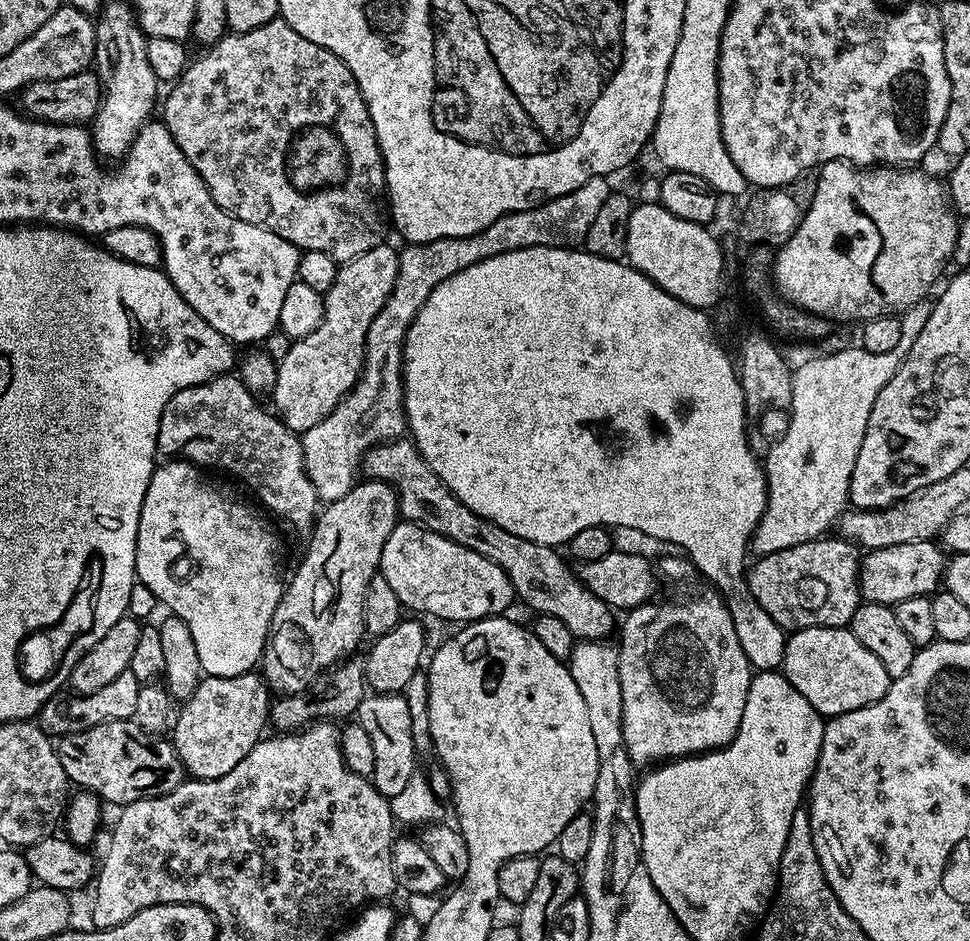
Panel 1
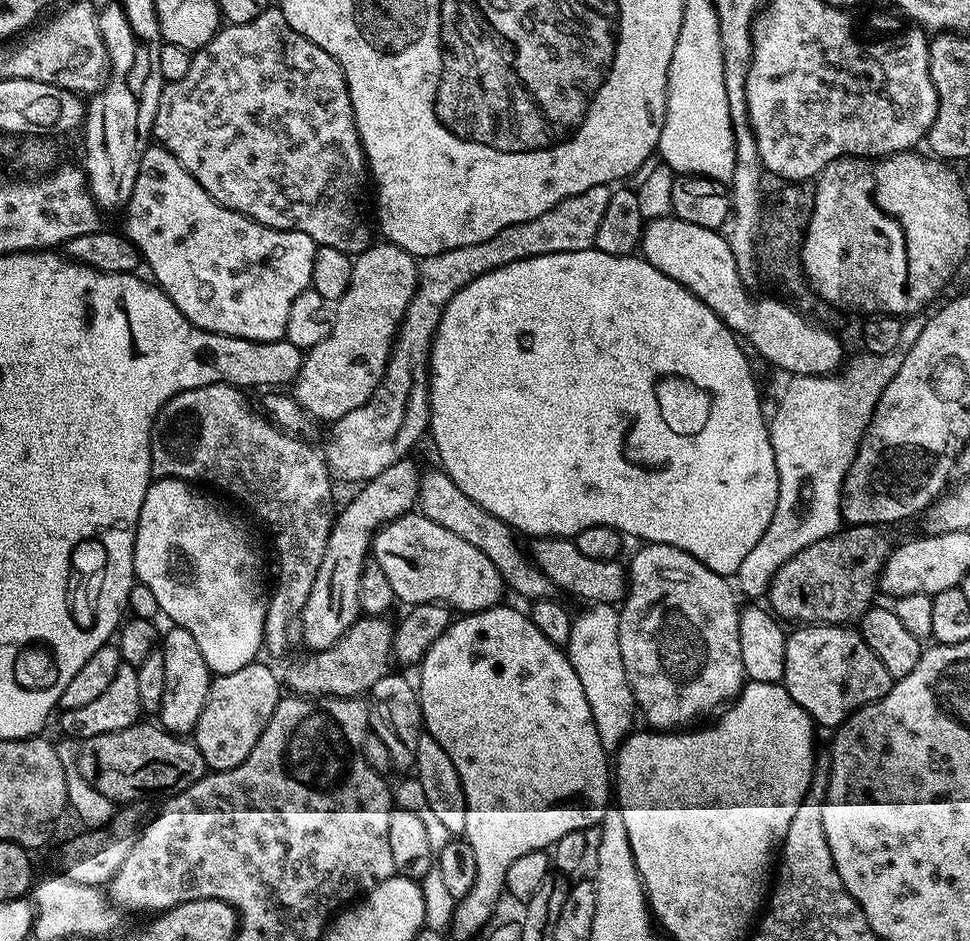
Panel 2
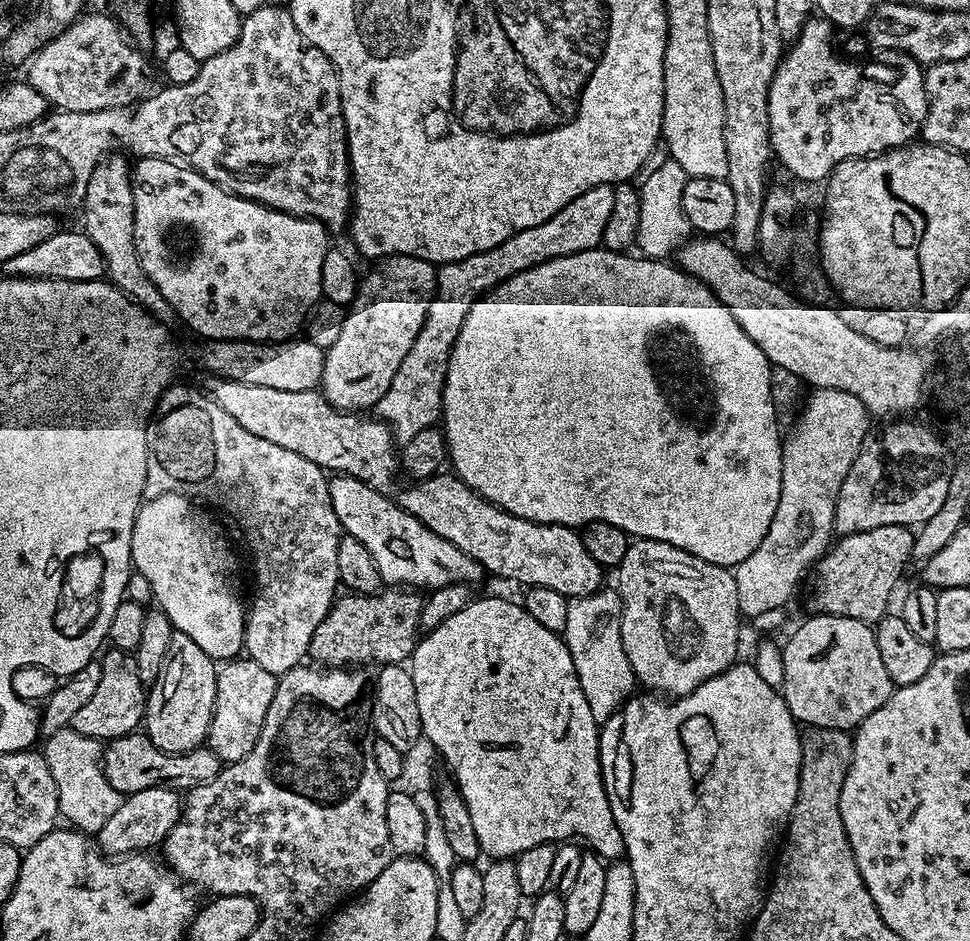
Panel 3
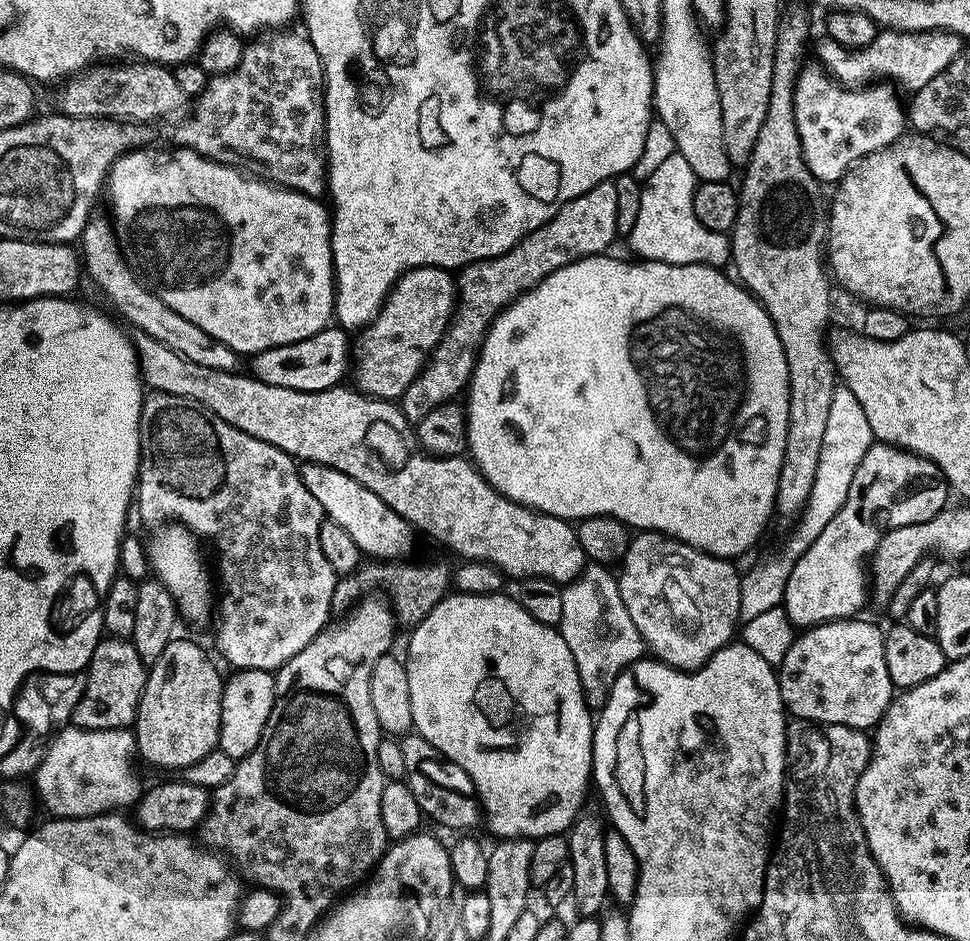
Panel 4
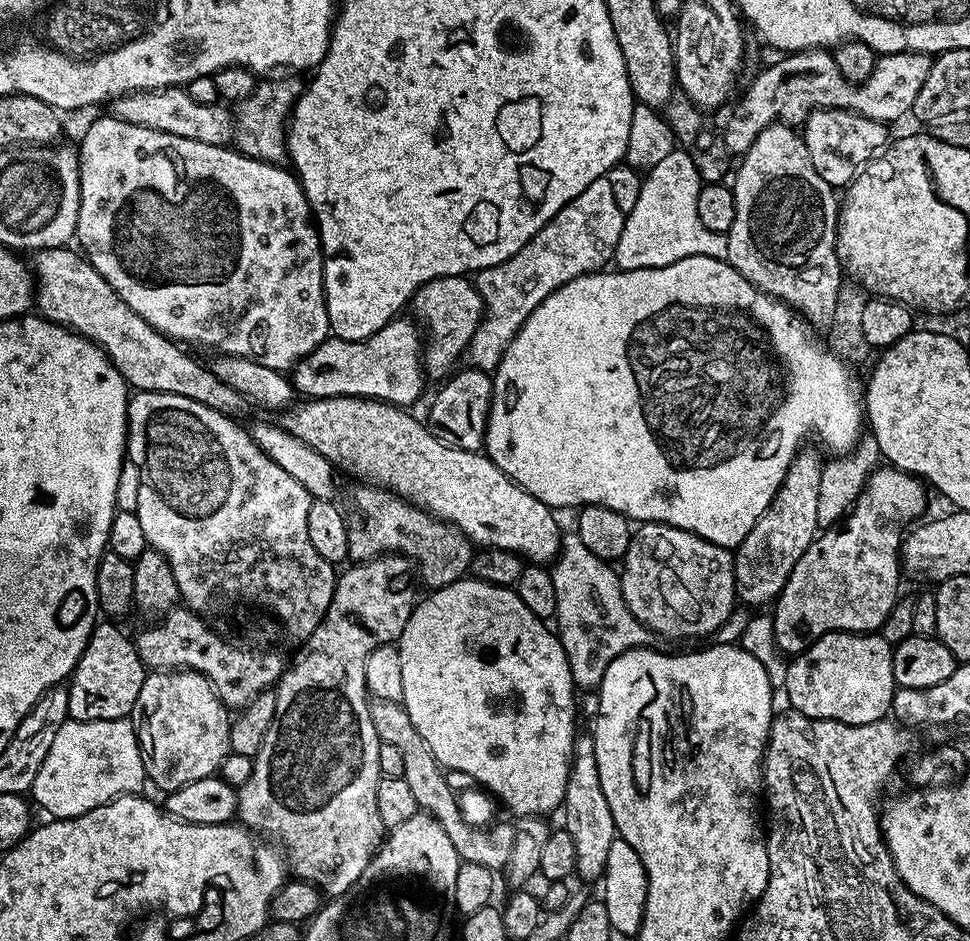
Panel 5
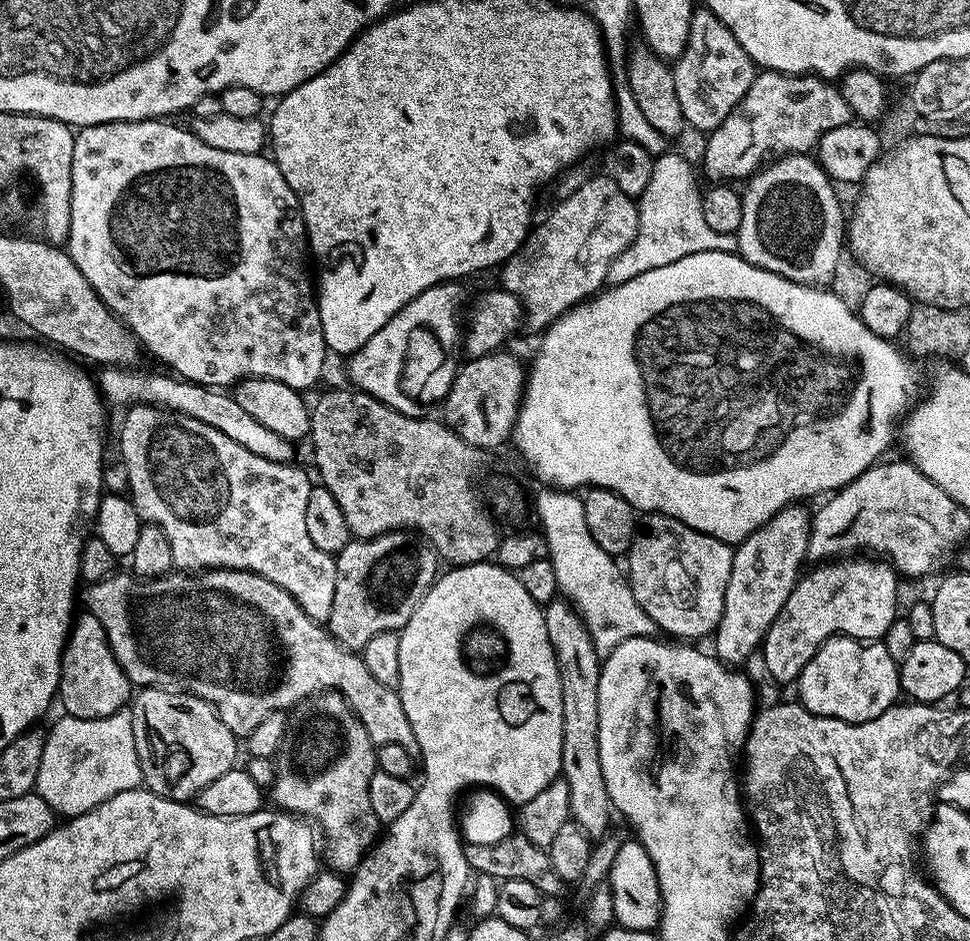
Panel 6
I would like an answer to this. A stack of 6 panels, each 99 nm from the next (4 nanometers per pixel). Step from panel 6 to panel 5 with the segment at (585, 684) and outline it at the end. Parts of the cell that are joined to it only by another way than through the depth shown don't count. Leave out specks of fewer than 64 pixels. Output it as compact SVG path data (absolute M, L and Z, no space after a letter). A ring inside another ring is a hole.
M577 735L572 747L572 765L562 805L563 812L562 827L574 841L575 875L581 876L584 880L599 881L609 871L612 847L618 833L614 814L610 814L610 802L606 802L606 794L602 794L602 782L598 778L598 758L594 754L591 735Z

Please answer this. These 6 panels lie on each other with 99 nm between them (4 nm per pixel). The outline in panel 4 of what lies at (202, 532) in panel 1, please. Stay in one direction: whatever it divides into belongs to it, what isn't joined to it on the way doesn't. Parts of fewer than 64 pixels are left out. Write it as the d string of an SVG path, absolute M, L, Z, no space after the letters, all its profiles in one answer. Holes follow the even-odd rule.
M175 522L165 523L163 526L157 527L153 532L156 533L149 540L146 540L146 549L148 562L155 579L159 583L164 584L166 590L170 590L170 594L176 600L179 615L183 619L185 616L192 624L204 624L208 619L211 621L214 616L214 592L212 596L212 584L214 588L214 582L213 579L211 582L208 578L207 570L204 569L204 560L200 557L199 546L201 547L201 545L198 543L197 537L193 536L192 532L184 527L183 524L177 524Z

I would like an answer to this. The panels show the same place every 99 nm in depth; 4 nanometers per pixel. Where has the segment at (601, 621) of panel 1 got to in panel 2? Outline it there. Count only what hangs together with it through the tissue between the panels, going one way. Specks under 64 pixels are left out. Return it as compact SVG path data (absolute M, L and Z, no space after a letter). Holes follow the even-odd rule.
M439 467L421 471L420 473L420 499L418 501L419 515L430 518L430 522L438 522L438 526L446 526L450 534L458 534L458 538L463 538L465 542L470 542L474 550L482 550L490 562L498 570L498 574L504 579L505 585L512 588L520 596L525 596L528 602L534 600L547 600L553 595L554 585L546 574L540 572L537 564L532 562L532 557L527 551L524 552L516 545L517 537L514 529L506 522L494 518L490 510L482 510L474 498L466 498L458 486Z

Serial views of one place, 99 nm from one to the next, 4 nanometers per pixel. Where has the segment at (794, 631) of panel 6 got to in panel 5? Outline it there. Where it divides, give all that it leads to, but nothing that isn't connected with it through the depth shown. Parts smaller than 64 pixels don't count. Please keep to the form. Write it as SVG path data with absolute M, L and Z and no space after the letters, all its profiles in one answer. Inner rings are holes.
M912 478L905 480L908 481L898 485L896 492L889 494L888 500L876 500L871 490L865 491L847 513L843 521L844 532L839 532L839 527L836 526L821 531L806 550L806 554L798 558L794 570L790 570L790 578L786 578L786 586L774 601L776 613L772 616L776 644L782 651L788 652L789 657L799 656L818 638L831 632L879 633L880 627L886 622L890 610L896 605L901 595L902 536L896 531L899 530L900 524L911 525L919 521L923 517L920 515L924 512L924 496L919 488L921 485Z

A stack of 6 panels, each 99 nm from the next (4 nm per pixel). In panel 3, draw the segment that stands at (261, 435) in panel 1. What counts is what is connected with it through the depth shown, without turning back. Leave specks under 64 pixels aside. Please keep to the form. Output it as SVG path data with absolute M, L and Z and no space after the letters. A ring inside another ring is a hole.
M179 382L173 383L164 389L156 402L156 408L148 418L148 429L146 430L146 482L144 483L144 495L151 498L161 496L167 492L177 492L189 498L195 498L205 505L213 504L216 508L221 508L230 519L236 520L240 528L245 528L244 540L248 543L248 548L252 551L252 576L256 579L256 589L252 592L252 604L247 605L246 619L244 621L244 647L247 659L258 662L258 666L270 670L277 678L290 671L292 668L301 667L302 661L308 656L310 638L314 638L314 630L328 617L328 611L332 608L337 599L340 575L338 574L338 542L342 535L342 529L338 522L338 514L334 514L334 506L330 502L330 490L328 489L329 477L325 469L320 468L310 458L302 458L302 454L294 454L294 450L285 450L283 446L276 445L275 442L266 442L266 438L258 438L258 434L250 434L250 430L245 430L243 426L238 426L218 402L214 402L207 391L196 388L187 388Z

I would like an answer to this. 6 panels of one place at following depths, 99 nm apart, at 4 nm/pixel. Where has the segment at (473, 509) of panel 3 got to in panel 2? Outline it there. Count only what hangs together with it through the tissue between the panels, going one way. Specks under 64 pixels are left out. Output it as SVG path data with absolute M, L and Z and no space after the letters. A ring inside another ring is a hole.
M546 536L531 541L530 555L532 562L537 564L542 574L550 578L552 584L580 600L588 600L589 605L610 604L619 605L628 592L626 568L619 559L599 560L586 558L582 550L578 550L575 539L563 536Z

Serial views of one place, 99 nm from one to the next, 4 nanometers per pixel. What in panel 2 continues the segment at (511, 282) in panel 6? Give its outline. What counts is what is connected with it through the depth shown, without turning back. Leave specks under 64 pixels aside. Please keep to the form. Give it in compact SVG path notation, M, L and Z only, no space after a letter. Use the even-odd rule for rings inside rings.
M609 185L590 186L590 190L582 190L582 194L566 198L558 202L550 210L538 214L538 218L530 218L518 222L514 226L506 226L506 230L498 230L494 238L486 238L486 242L474 242L474 246L458 246L458 250L446 250L442 254L425 256L419 261L416 269L416 293L408 303L406 314L396 331L396 340L392 344L392 352L388 355L388 369L380 379L380 385L374 394L358 410L350 410L342 418L331 425L332 433L328 436L328 445L322 448L324 461L328 463L328 471L337 481L345 480L351 486L359 486L364 481L382 474L399 460L405 459L408 452L420 439L425 439L428 432L428 355L432 352L432 339L436 336L438 322L444 313L444 307L474 278L486 274L490 270L498 270L510 262L518 262L526 258L534 258L542 254L562 254L563 252L581 252L593 247L596 235L604 221L606 210L614 202L613 189Z

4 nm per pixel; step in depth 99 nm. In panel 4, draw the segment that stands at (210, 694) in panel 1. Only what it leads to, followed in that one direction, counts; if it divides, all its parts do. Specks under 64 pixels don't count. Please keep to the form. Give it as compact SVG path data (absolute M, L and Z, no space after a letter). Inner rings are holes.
M242 668L231 673L232 677L224 680L222 690L222 714L220 715L220 743L218 747L234 761L246 759L256 749L262 738L262 730L266 730L266 722L270 718L270 710L274 710L274 702L278 695L276 678L266 670Z

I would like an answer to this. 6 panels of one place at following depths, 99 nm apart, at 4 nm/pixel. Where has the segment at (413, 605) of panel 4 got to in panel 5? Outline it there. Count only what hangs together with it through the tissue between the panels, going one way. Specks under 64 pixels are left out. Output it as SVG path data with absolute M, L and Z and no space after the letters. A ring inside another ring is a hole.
M360 482L352 492L356 517L348 520L348 547L357 557L371 558L385 554L399 554L414 561L419 579L425 589L445 588L465 579L472 566L474 545L462 530L437 516L424 512L401 496L393 496L387 488Z

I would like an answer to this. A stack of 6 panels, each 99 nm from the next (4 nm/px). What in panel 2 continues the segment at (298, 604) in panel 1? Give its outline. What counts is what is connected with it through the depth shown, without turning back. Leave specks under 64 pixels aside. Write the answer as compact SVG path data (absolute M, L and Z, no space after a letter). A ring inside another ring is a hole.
M412 458L399 460L394 466L382 470L382 474L359 485L355 489L356 497L341 512L339 509L335 513L326 554L322 554L322 566L318 566L318 578L314 578L310 598L306 598L306 606L298 621L299 639L300 636L304 639L308 650L321 652L334 646L334 642L338 642L361 615L358 582L369 559L373 539L389 520L409 515L417 507L421 471L421 465L416 465Z

